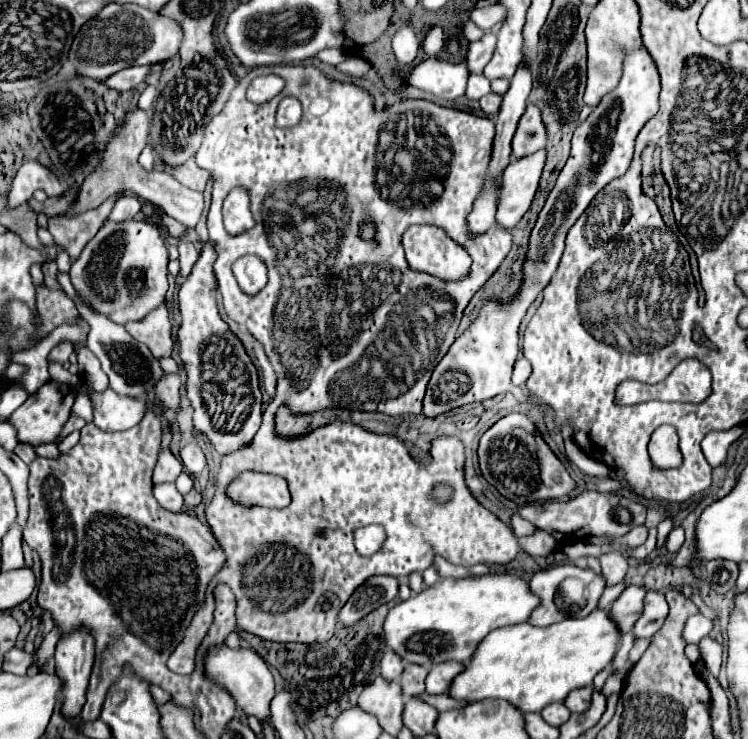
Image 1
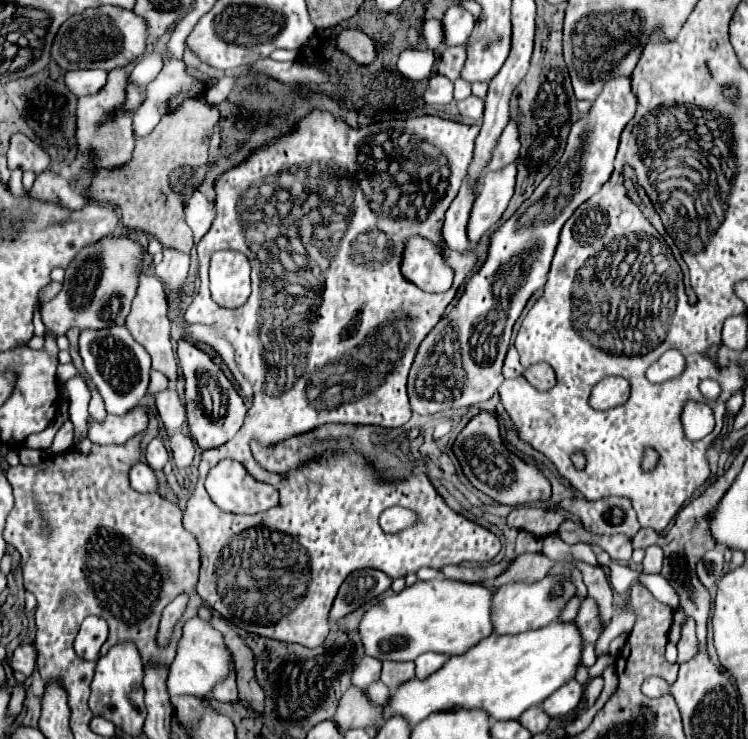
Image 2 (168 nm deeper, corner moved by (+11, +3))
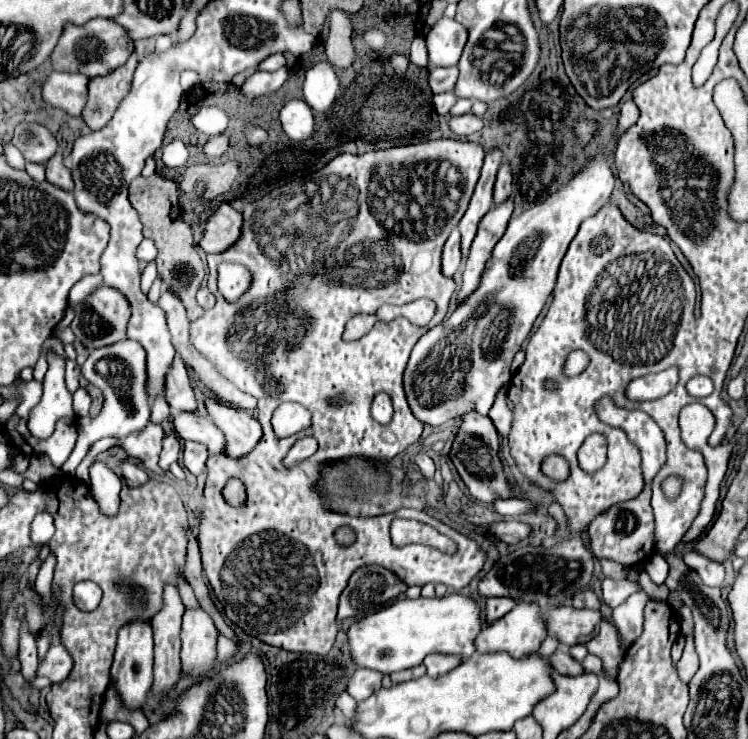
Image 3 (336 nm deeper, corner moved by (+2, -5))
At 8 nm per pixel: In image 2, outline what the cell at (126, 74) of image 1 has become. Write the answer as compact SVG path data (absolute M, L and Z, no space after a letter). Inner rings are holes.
M80 70L80 72L66 72L66 84L72 88L76 96L96 94L104 88L108 80L106 70Z

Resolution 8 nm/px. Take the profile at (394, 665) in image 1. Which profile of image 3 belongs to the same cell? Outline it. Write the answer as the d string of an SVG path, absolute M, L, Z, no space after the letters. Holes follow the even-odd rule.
M365 668L355 670L355 674L347 682L347 692L355 700L365 700L373 692L377 692L377 688L381 688L381 678L383 678L383 674L373 672L373 670L365 670Z

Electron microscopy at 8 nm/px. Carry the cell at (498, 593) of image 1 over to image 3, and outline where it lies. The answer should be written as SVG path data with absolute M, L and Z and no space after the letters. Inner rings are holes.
M447 594L445 598L397 598L391 606L373 612L347 630L351 660L359 668L391 674L405 668L415 668L431 652L471 656L475 652L473 640L481 632L479 606L461 594Z

